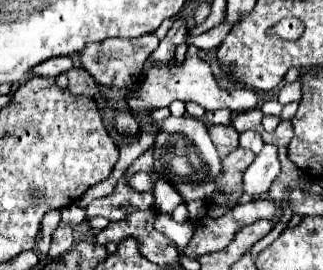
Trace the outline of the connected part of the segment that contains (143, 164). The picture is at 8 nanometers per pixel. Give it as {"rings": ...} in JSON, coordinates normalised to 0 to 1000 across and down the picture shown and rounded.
{"rings":[[[455,556],[443,578],[430,578],[393,630],[393,644],[412,644],[412,637],[430,637],[430,630],[449,630],[449,637],[474,637],[474,563]]]}

